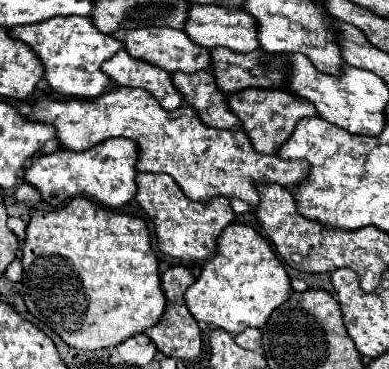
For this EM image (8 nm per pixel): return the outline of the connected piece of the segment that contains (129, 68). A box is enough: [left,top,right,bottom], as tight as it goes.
[101,50,183,110]

